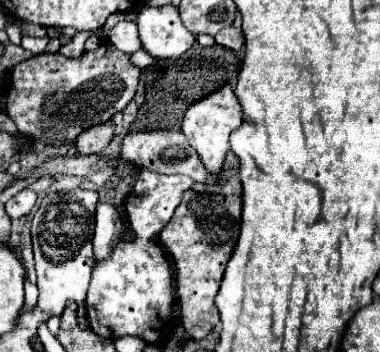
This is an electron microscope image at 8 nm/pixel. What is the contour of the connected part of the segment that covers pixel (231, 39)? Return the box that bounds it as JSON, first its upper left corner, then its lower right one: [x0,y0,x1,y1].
[214,25,244,51]

